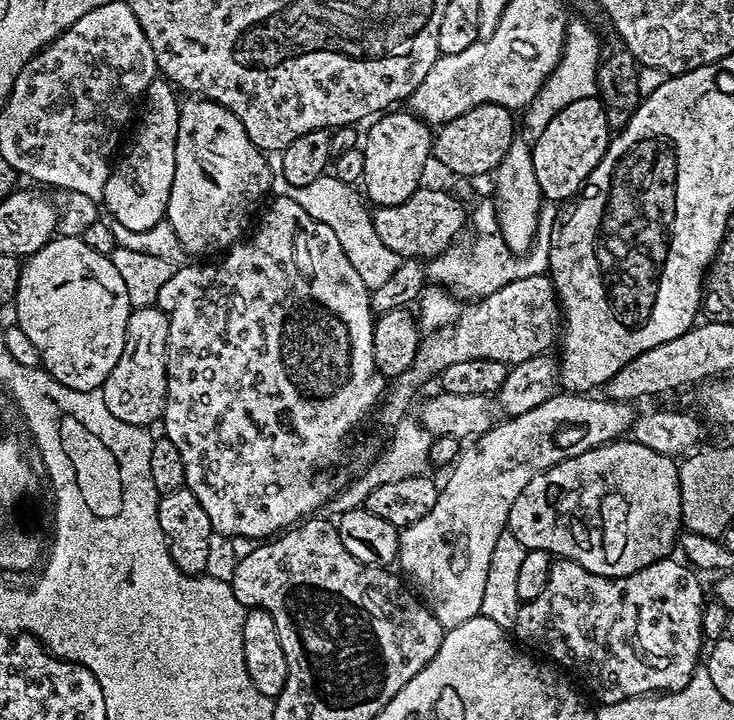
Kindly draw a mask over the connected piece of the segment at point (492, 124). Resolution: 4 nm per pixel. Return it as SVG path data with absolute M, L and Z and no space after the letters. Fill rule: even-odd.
M479 104L466 110L466 114L458 114L458 118L439 125L431 151L435 163L437 160L442 167L449 168L456 178L475 178L478 174L495 173L502 158L506 158L506 150L510 150L518 136L518 124L512 121L512 116L506 106Z

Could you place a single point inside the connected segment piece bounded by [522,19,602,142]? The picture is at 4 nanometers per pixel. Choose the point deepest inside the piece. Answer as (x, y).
(575, 76)

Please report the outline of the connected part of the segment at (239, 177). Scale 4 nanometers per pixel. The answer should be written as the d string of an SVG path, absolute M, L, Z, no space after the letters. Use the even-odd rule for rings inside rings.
M203 98L185 99L180 106L180 117L178 118L178 142L174 146L174 186L170 186L170 202L168 203L168 211L166 219L170 222L170 226L176 231L176 241L180 244L181 249L187 252L216 252L212 254L220 254L232 247L237 240L245 235L246 229L249 227L250 221L253 219L252 211L256 208L256 203L265 195L269 195L272 187L272 171L268 165L268 157L260 149L254 146L254 142L250 142L250 138L246 134L246 130L242 126L242 122L238 122L236 115L230 110L226 110L221 104L215 104L212 100Z

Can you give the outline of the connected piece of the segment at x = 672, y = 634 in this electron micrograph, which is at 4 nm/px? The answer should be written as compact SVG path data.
M557 559L546 590L538 598L521 603L514 627L515 639L521 645L529 644L524 645L529 649L545 652L553 665L569 668L564 670L577 681L580 679L597 696L597 701L605 704L622 702L631 696L678 691L690 682L698 670L696 663L702 660L704 588L700 585L701 577L687 563L679 564L672 559L653 560L650 566L638 568L629 576L590 574L588 568L578 566L574 560Z

